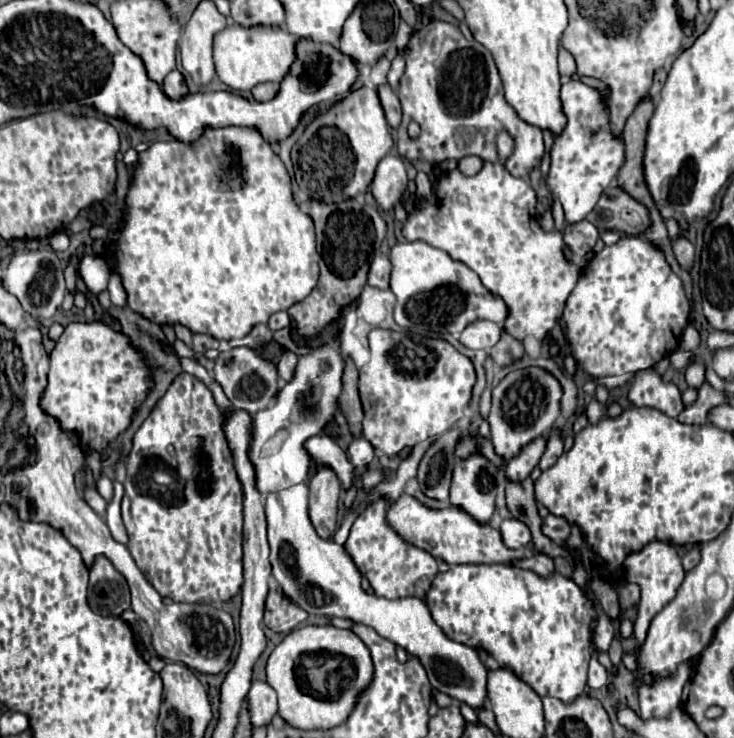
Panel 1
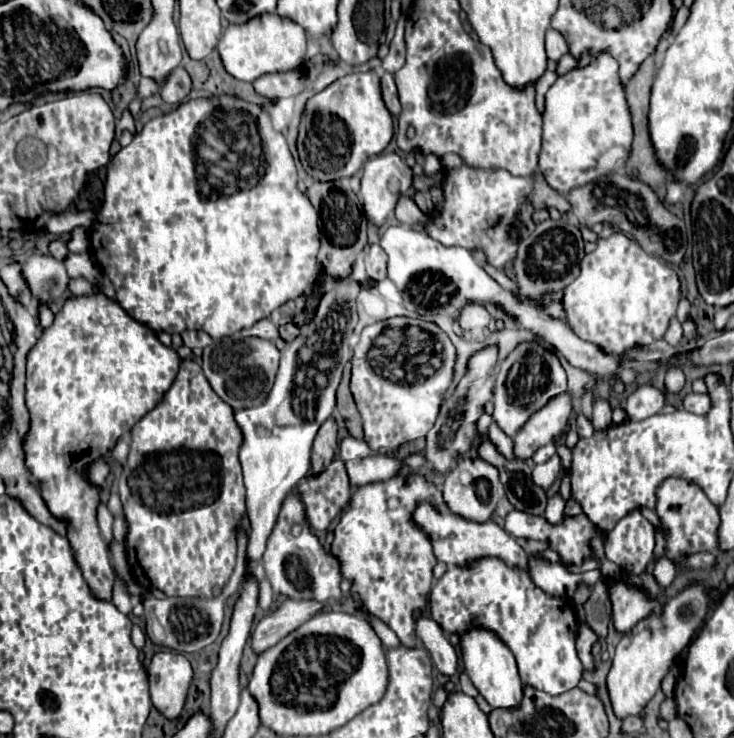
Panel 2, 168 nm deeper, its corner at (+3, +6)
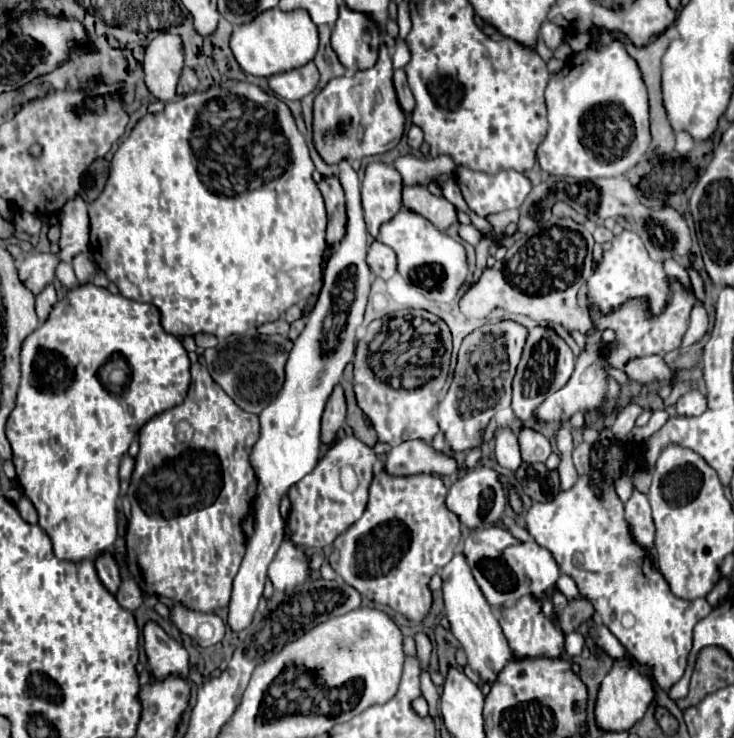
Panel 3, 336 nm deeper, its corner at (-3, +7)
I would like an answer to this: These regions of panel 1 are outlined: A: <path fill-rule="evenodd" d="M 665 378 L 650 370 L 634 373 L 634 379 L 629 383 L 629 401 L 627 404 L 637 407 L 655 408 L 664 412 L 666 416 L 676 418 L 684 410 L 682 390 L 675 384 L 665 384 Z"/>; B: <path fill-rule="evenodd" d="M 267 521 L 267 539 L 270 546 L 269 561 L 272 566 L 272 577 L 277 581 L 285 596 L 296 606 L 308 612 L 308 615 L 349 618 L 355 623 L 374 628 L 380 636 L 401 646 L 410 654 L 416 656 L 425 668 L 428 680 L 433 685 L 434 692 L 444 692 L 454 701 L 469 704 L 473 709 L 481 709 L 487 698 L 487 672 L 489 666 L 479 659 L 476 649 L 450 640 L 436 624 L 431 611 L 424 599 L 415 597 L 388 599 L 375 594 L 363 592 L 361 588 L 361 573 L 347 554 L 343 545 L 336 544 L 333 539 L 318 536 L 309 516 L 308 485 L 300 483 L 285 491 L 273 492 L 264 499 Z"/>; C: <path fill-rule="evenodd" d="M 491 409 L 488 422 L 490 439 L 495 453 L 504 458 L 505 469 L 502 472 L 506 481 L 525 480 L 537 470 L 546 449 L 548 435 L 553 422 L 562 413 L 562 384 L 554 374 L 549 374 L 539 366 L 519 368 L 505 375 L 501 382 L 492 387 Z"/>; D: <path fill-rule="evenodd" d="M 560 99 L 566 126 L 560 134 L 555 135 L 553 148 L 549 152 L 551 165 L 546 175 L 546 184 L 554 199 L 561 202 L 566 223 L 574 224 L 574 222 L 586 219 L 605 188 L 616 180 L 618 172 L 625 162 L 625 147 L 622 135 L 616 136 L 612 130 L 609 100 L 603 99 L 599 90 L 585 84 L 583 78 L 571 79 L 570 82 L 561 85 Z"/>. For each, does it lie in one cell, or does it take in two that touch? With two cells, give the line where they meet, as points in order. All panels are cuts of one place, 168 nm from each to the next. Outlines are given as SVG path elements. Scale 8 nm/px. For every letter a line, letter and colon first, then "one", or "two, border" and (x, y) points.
A: one
B: one
C: two, border (546, 436), (544, 434), (531, 439), (505, 462)
D: one

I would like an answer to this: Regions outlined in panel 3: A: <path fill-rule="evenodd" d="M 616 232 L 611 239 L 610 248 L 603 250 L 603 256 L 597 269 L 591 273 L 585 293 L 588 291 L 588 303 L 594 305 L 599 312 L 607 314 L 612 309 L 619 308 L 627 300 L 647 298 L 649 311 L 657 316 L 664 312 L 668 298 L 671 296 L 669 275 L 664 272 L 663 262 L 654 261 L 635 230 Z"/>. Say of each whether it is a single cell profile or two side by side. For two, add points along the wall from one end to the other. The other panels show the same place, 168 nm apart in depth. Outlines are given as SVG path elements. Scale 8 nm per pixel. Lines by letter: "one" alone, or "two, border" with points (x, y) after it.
A: one

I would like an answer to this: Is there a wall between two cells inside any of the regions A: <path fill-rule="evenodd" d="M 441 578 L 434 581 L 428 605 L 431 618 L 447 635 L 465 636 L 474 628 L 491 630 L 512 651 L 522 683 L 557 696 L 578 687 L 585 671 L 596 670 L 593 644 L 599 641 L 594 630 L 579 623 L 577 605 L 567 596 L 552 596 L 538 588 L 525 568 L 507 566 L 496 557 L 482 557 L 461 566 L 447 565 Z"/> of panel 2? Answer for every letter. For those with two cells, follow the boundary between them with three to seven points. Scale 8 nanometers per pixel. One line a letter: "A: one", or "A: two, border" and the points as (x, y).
A: two, border (580, 624), (576, 632), (575, 647), (577, 657), (585, 670)

